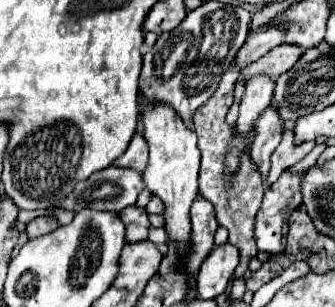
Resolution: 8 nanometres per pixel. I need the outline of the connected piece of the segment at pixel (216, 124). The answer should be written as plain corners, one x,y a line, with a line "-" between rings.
231,67
225,71
225,75
219,81
217,93
213,93
213,97
207,101
205,107
201,107
195,115
193,115
193,127
195,133
199,137
199,151
201,151
201,171
199,171
199,193
209,199
215,205
215,213
217,213
217,221
219,225
229,229
229,243
235,245
239,249
239,265
235,269
235,277
243,275
247,271
247,265
251,261
251,257
257,255
257,247
253,241
253,223
255,223
255,213
261,207
261,199
263,199
263,181
261,175
255,169
255,163
251,161
251,147
255,138
255,131
249,133
247,137
247,149
245,149
245,157
241,157
241,169
237,171
237,177
233,179
231,187
225,185
225,177
223,177
223,157
225,151
231,143
231,135
235,133
235,125
227,125
225,123
225,115
233,103
233,91
235,91
235,83
239,77
239,69

